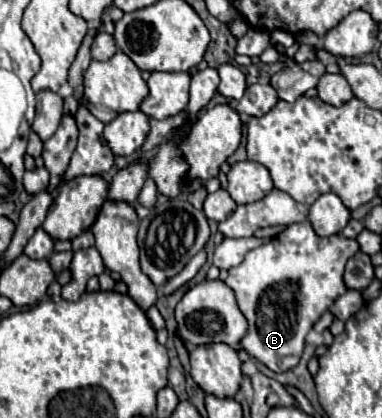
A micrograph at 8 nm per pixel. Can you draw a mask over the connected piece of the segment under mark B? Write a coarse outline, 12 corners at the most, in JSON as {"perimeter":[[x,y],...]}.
{"perimeter":[[293,223],[225,279],[275,373],[347,291],[355,239]]}

